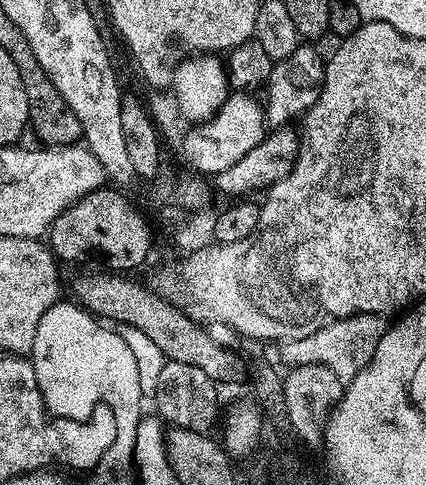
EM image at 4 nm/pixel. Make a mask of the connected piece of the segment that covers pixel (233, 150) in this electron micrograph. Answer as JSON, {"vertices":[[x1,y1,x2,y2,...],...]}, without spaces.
{"vertices":[[252,93,229,94,212,118,188,127,190,129,185,133,180,147,184,150,185,161,198,170,195,172,214,177,222,173,222,169,230,169,234,161,242,161,242,157,246,157,254,145,263,141,266,134,265,108,261,100,256,100,254,96]]}

